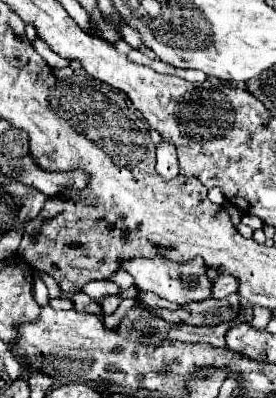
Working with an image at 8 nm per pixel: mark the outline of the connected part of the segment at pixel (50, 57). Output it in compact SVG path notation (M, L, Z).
M36 39L36 43L34 43L34 49L36 49L36 53L50 65L50 67L68 67L68 59L64 59L64 57L58 57L44 41L40 41L40 39Z

